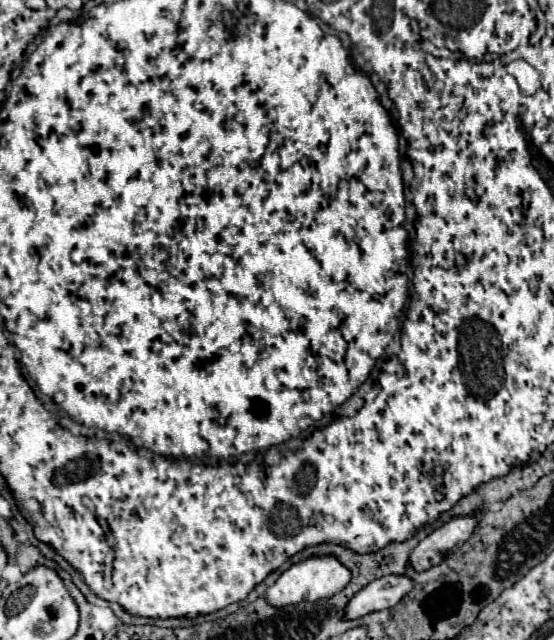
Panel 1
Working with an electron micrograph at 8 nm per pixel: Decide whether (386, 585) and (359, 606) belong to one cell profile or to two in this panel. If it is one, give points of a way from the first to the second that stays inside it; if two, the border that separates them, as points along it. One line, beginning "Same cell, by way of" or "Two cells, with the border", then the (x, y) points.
Same cell, by way of (375, 587)

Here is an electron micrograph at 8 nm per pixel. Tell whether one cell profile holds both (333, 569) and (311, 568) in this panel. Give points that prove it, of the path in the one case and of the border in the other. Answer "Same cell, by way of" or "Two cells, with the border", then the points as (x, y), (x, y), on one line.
Same cell, by way of (322, 567)

